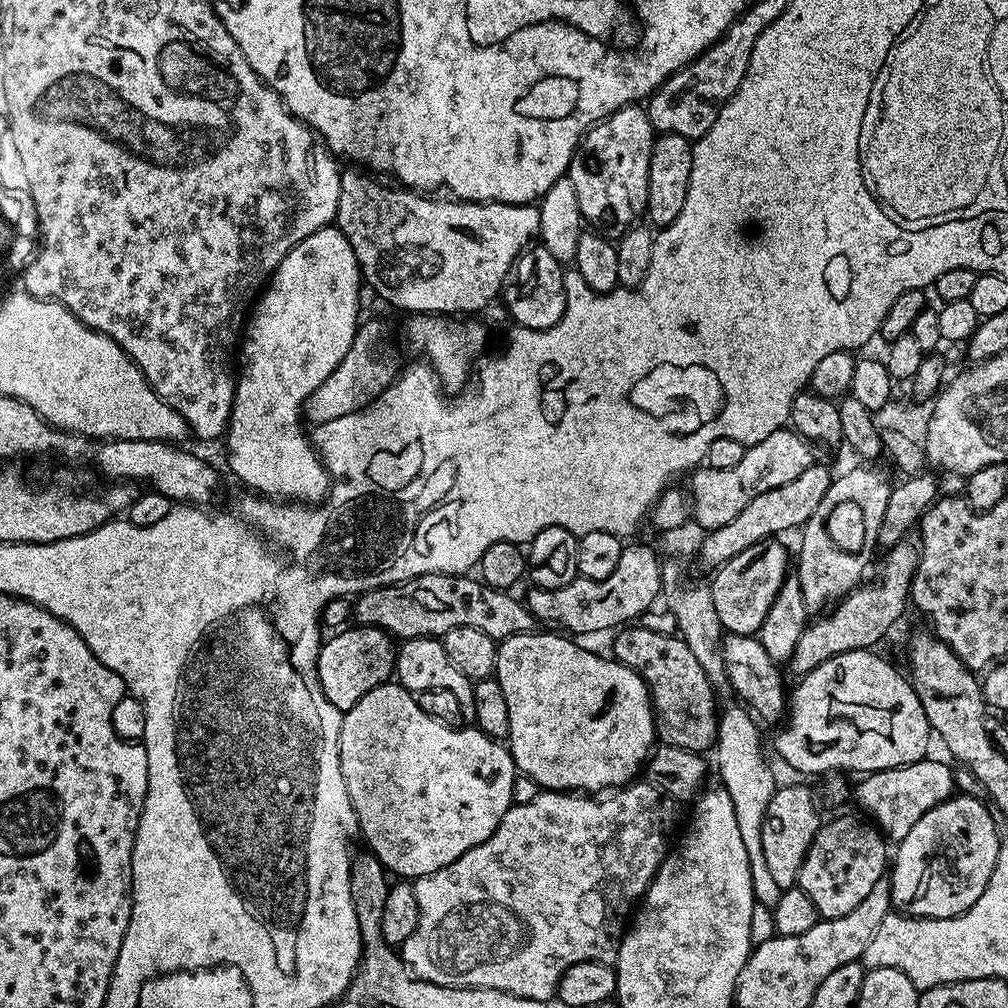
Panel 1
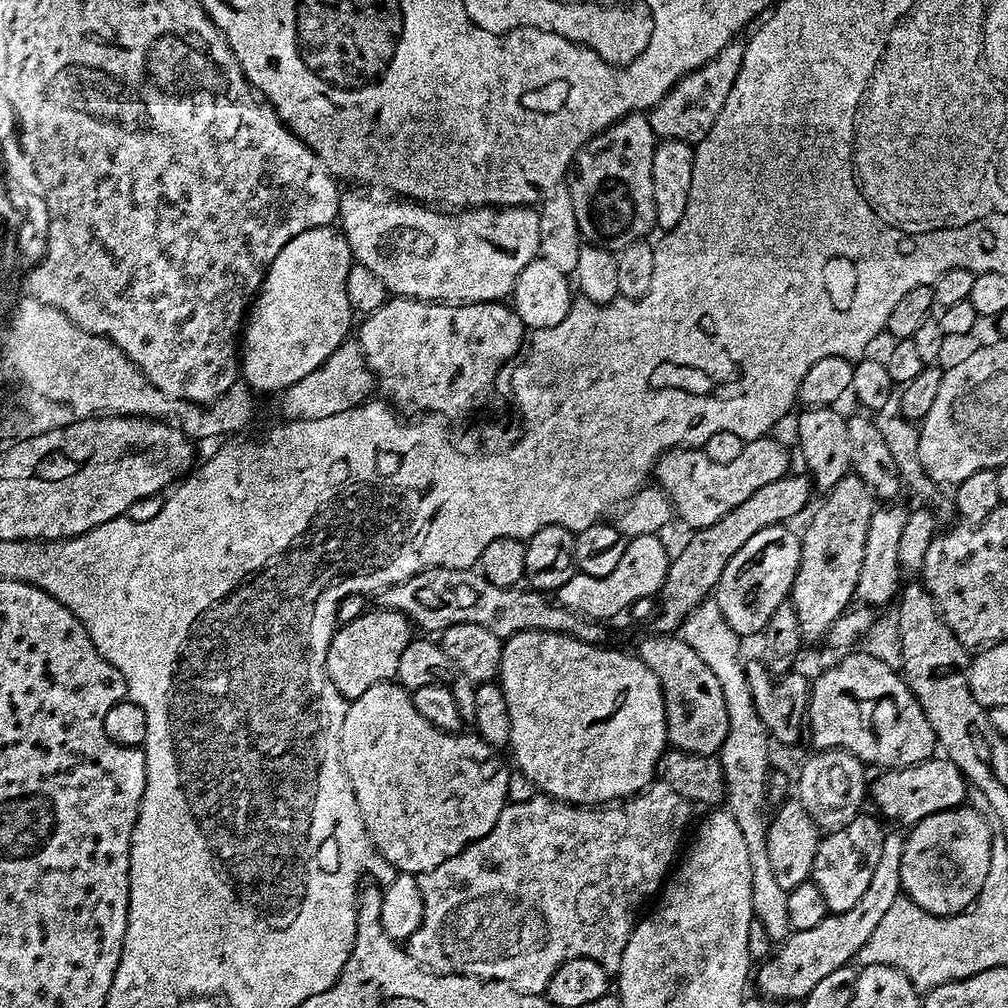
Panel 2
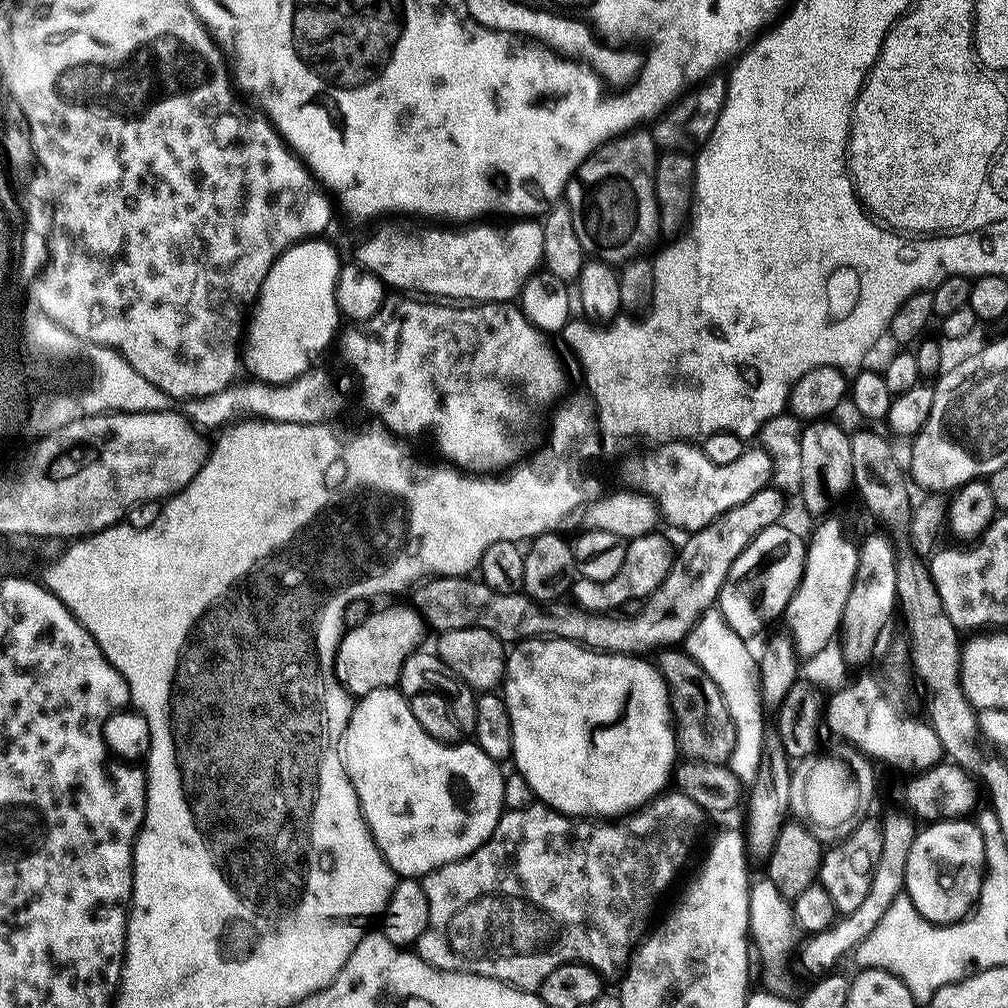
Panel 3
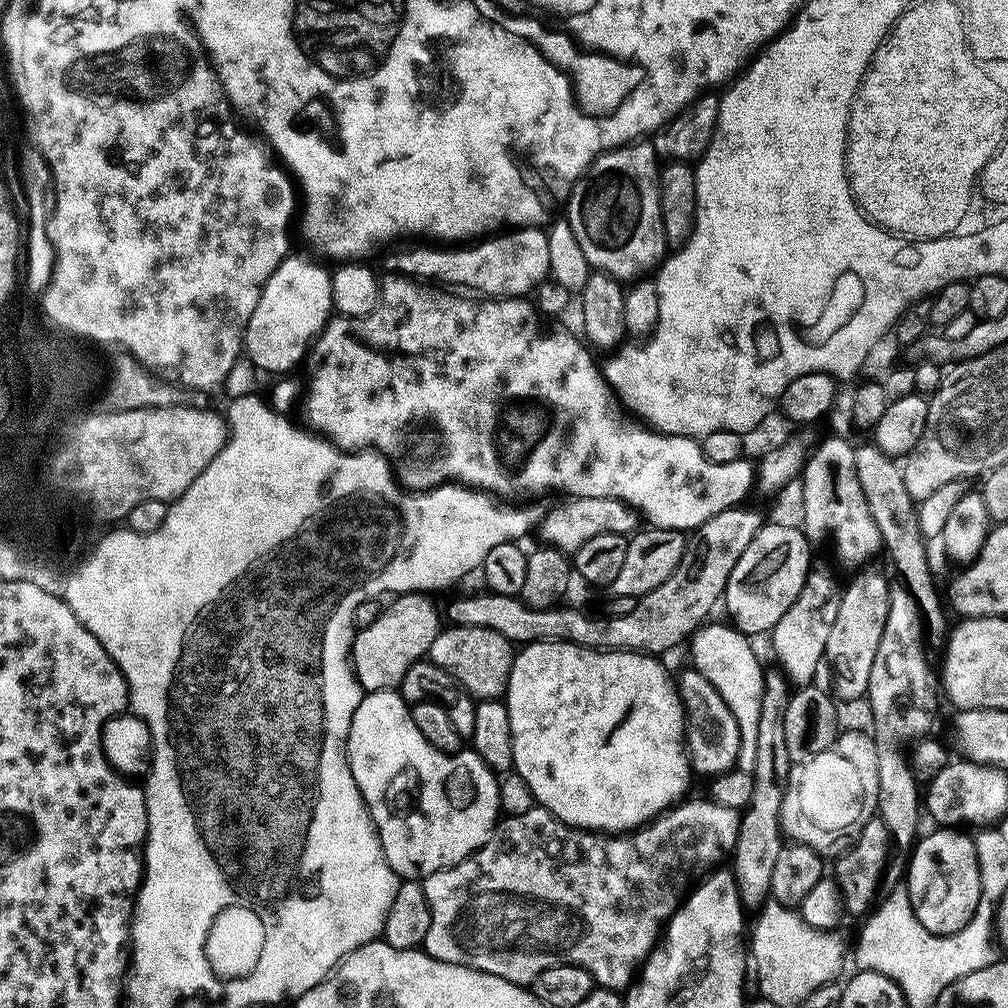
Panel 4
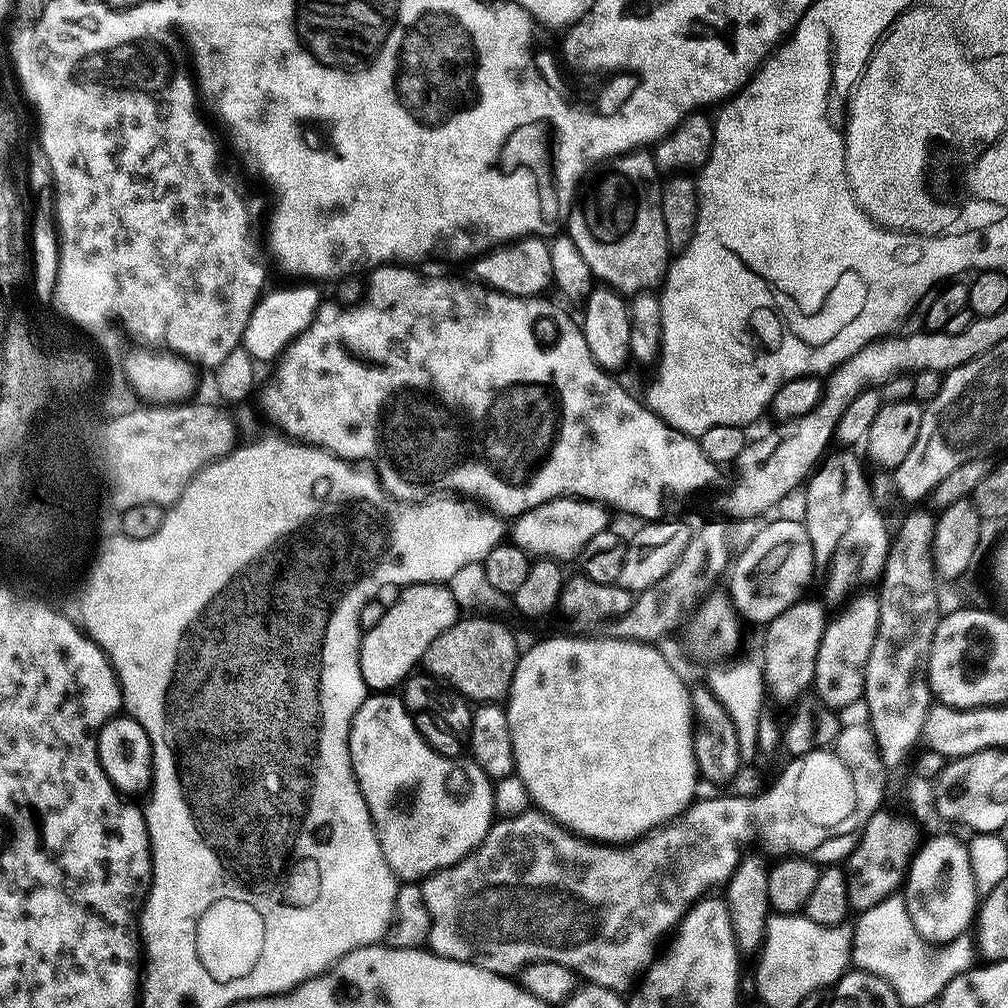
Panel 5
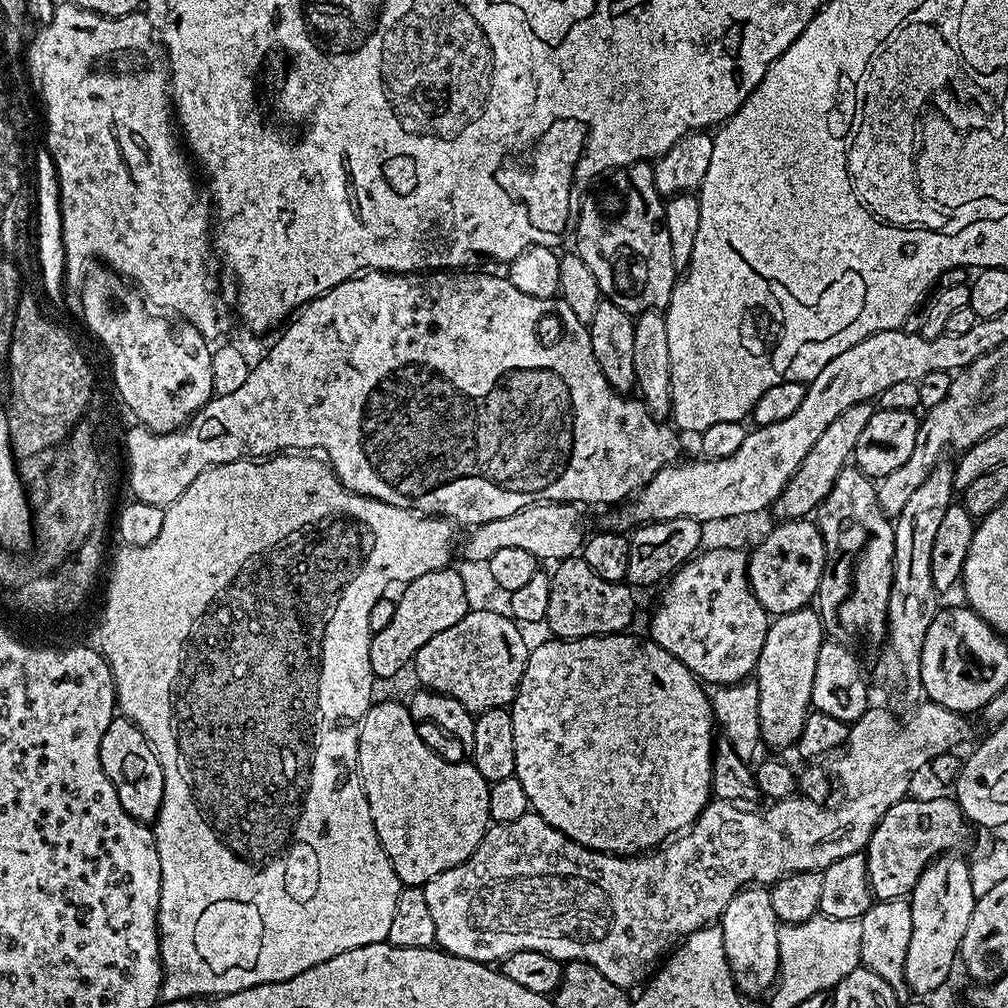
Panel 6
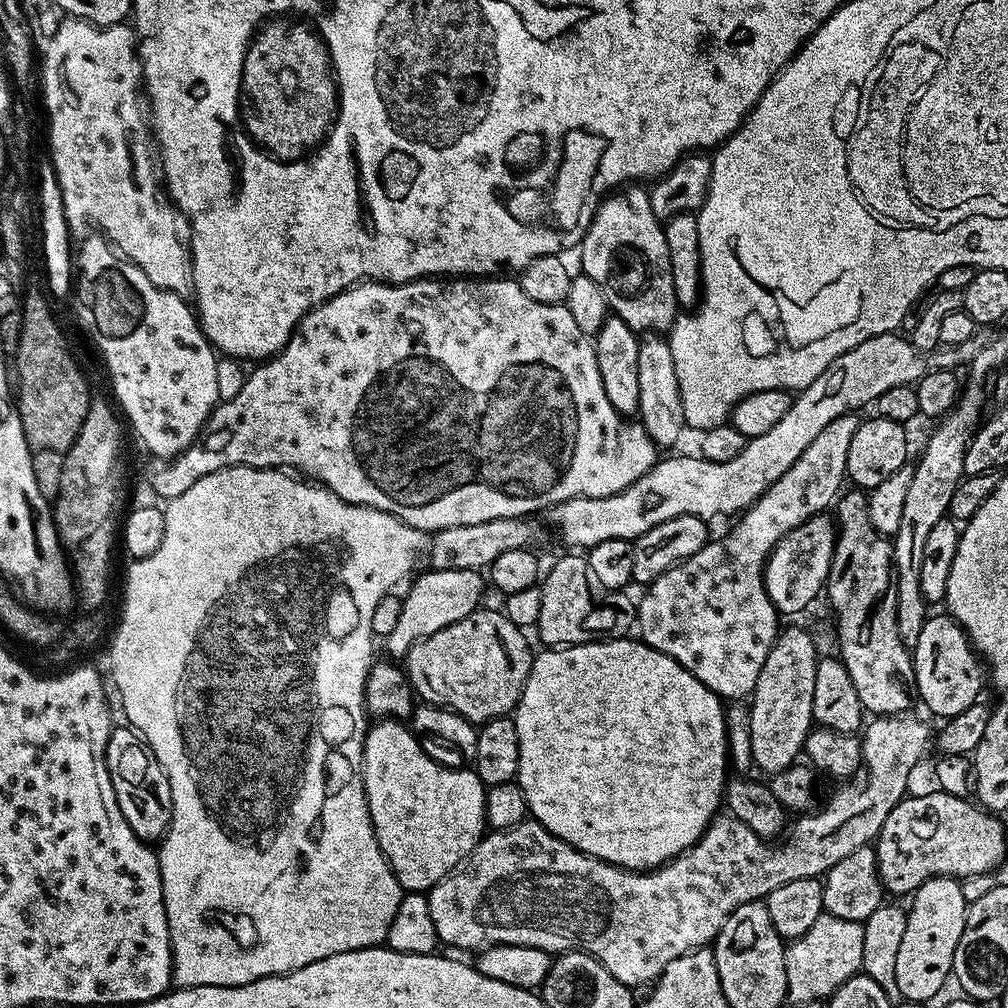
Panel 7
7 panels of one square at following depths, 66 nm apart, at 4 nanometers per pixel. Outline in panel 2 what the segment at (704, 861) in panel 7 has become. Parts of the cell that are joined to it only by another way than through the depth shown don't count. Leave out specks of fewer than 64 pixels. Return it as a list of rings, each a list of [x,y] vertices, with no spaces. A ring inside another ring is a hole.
[[[822,750],[819,751],[816,755],[818,756],[810,757],[809,760],[806,761],[805,764],[801,766],[800,781],[798,781],[797,784],[795,781],[794,784],[794,796],[795,799],[799,800],[803,808],[806,809],[807,812],[810,814],[810,818],[812,819],[812,821],[816,823],[817,828],[823,830],[825,833],[836,832],[839,830],[839,828],[845,828],[845,826],[847,826],[850,822],[854,822],[854,818],[856,816],[861,815],[863,808],[860,807],[862,807],[864,804],[864,798],[866,802],[866,797],[869,795],[870,792],[870,776],[867,776],[867,774],[864,773],[864,771],[866,771],[866,765],[864,761],[859,760],[859,758],[853,755],[852,752],[846,752],[843,750]],[[663,782],[653,783],[644,791],[623,801],[622,806],[577,806],[565,804],[563,800],[553,800],[552,797],[543,794],[530,798],[530,802],[505,803],[502,814],[498,822],[494,822],[490,834],[467,845],[457,856],[442,862],[442,866],[434,866],[434,870],[421,872],[416,876],[418,886],[422,890],[424,917],[420,929],[406,941],[406,951],[415,958],[421,968],[427,968],[429,972],[435,972],[438,976],[476,976],[480,980],[498,980],[501,984],[509,984],[514,990],[527,996],[544,996],[554,970],[558,970],[562,962],[570,962],[570,958],[590,958],[601,964],[609,974],[619,973],[622,954],[632,941],[632,931],[636,929],[645,911],[644,903],[655,892],[657,895],[661,891],[681,851],[680,843],[683,842],[684,831],[692,820],[692,812],[693,805],[689,804],[686,798],[682,798],[682,794],[674,794],[674,790],[670,790]]]

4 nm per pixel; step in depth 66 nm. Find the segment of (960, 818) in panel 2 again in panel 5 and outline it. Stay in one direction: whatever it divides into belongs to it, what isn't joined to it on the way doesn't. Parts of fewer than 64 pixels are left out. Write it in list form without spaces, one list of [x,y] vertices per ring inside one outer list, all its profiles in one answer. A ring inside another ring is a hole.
[[[936,836],[919,845],[908,866],[902,885],[904,905],[910,914],[910,922],[924,943],[943,946],[961,939],[964,932],[973,927],[978,911],[978,885],[971,872],[968,845],[952,836]]]

